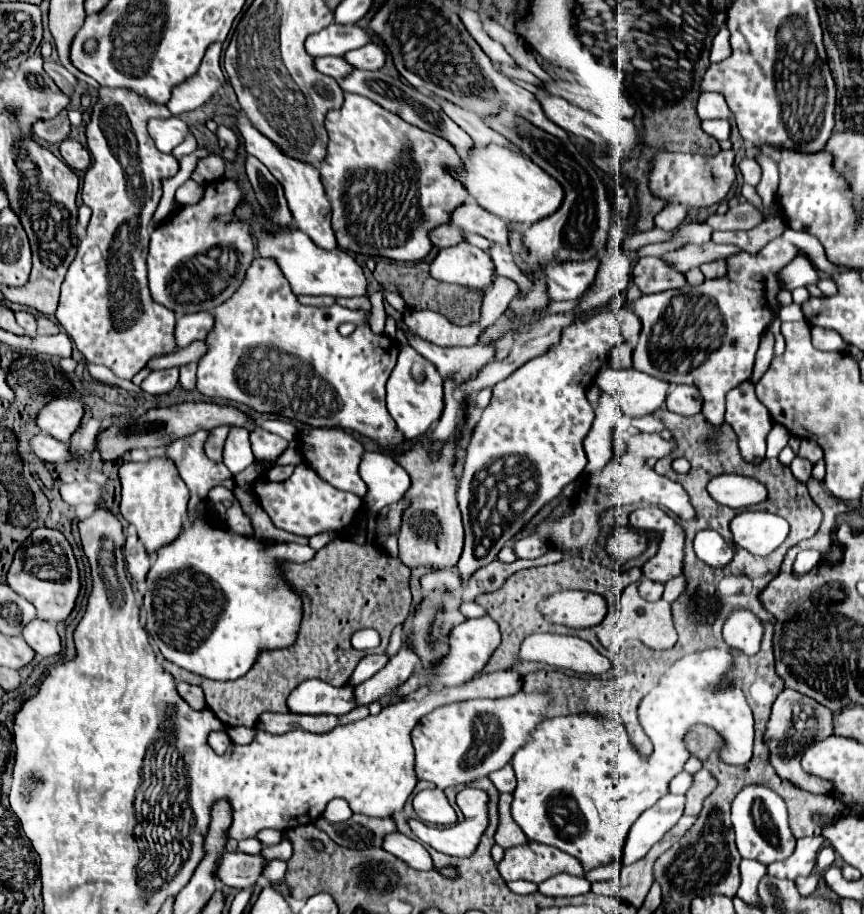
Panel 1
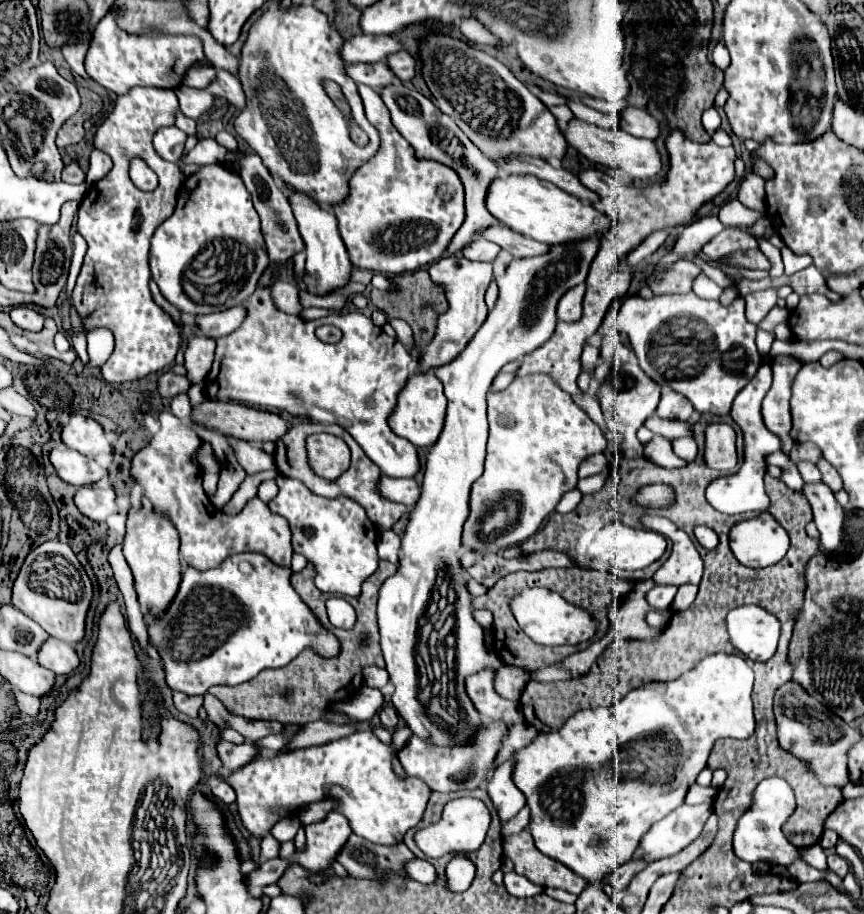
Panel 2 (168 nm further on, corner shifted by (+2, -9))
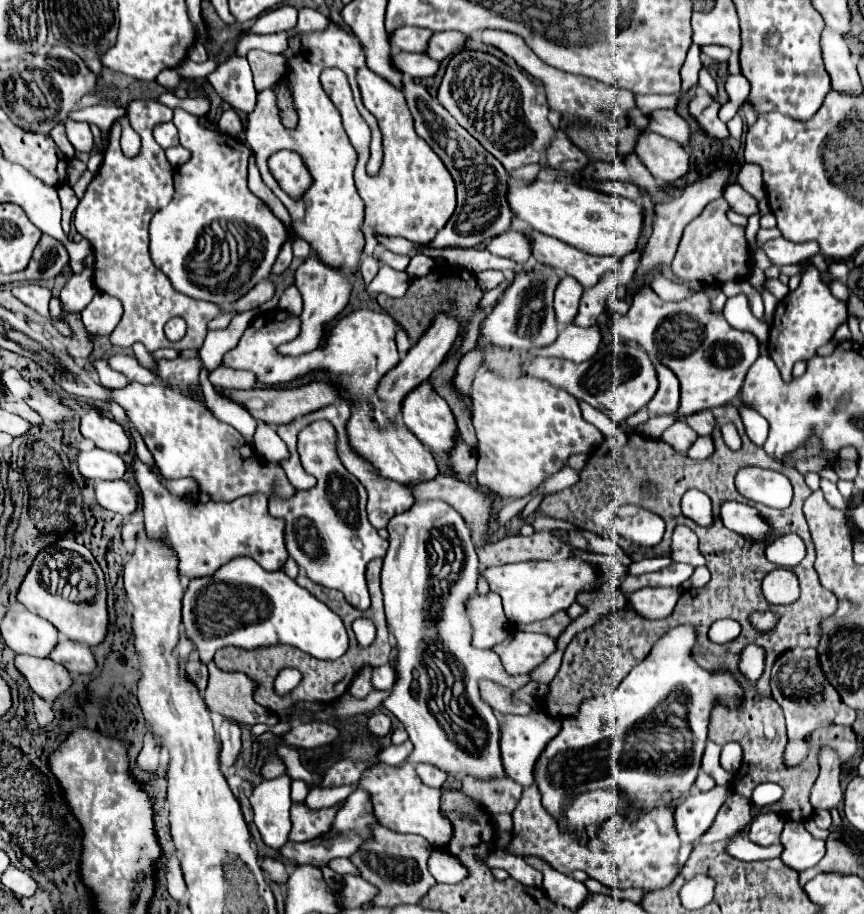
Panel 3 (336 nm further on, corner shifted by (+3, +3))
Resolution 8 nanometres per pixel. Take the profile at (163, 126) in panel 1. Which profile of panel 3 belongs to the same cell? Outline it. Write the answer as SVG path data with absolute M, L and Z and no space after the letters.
M161 122L155 126L153 130L153 136L157 140L157 144L161 148L171 148L171 146L177 146L179 144L179 136L177 136L177 128L173 122Z

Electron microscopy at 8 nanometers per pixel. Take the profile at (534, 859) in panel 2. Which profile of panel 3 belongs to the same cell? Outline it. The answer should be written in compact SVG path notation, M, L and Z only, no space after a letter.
M535 784L531 788L525 788L523 798L519 800L515 812L513 812L513 834L507 844L507 852L515 856L533 856L543 862L547 862L553 870L561 874L571 874L575 870L587 872L591 878L623 890L623 888L645 888L647 892L665 888L671 884L671 880L679 874L675 866L675 858L679 852L679 838L673 830L673 816L671 808L675 804L669 804L667 808L655 808L641 816L639 822L629 822L623 816L613 816L605 822L601 834L587 842L579 844L573 836L561 834L555 820L543 810L541 796Z

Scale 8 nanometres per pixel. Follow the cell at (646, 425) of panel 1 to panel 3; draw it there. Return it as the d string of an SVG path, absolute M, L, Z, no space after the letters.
M701 410L689 416L679 416L679 420L687 422L687 426L691 426L699 436L709 436L713 426L715 426L715 418L711 414L711 410Z

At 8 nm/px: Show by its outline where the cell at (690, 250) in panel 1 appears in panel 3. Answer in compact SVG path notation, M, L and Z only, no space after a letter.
M783 238L777 240L767 240L763 246L763 252L775 266L787 266L787 264L797 264L801 260L807 260L815 254L819 254L819 246L805 242L805 244L795 244L787 242Z

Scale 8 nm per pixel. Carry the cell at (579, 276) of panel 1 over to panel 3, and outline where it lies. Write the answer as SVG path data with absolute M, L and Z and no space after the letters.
M563 276L563 280L555 290L555 314L557 314L559 326L571 324L575 320L583 290L585 288L579 284L579 280L575 280L573 276Z

